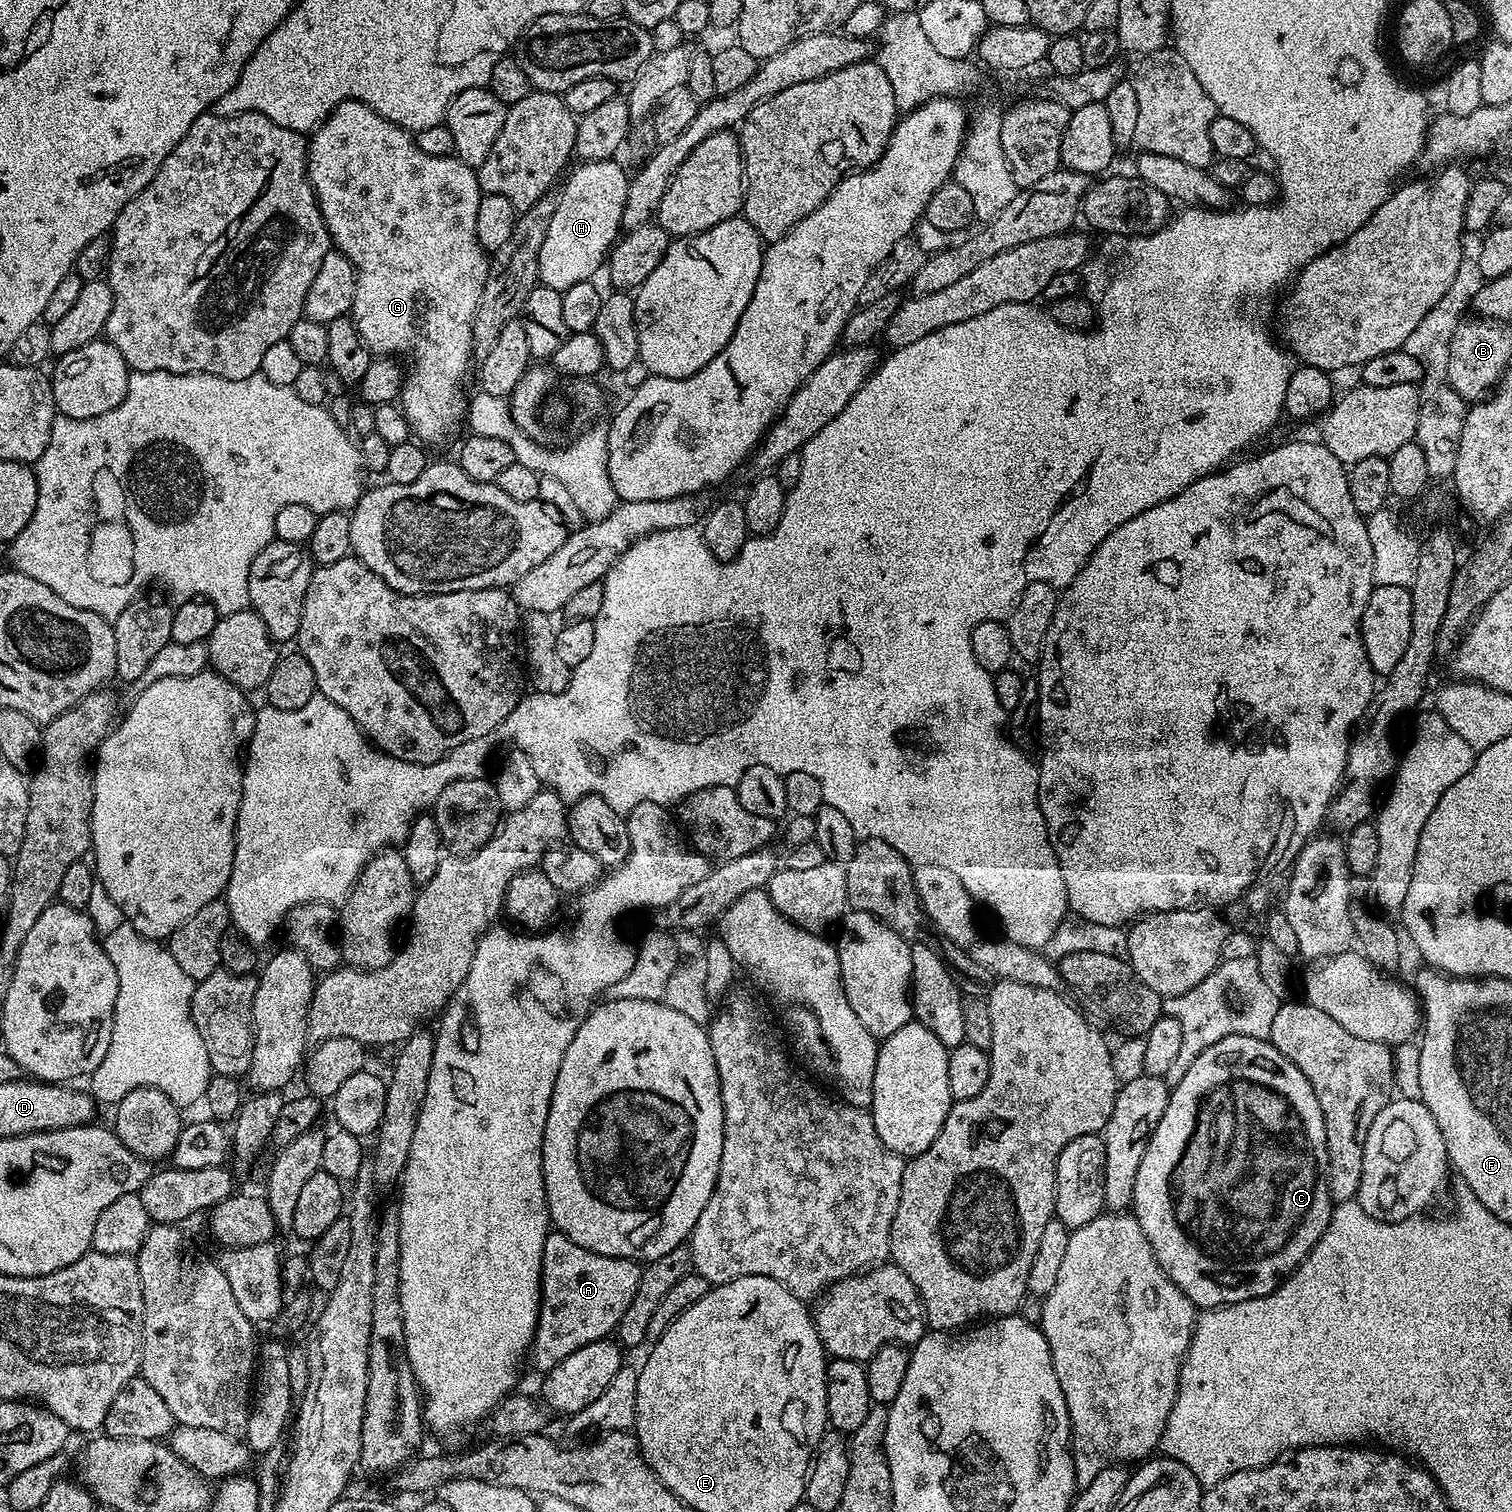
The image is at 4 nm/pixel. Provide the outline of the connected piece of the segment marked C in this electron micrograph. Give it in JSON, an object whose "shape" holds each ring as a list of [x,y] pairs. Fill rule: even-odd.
{"shape":[[[1231,1036],[1222,1038],[1222,1042],[1214,1042],[1198,1058],[1194,1058],[1194,1066],[1186,1070],[1182,1082],[1168,1093],[1166,1114],[1162,1114],[1162,1122],[1154,1130],[1150,1142],[1146,1146],[1146,1154],[1142,1154],[1142,1166],[1138,1166],[1138,1178],[1134,1178],[1134,1198],[1131,1211],[1138,1226],[1142,1226],[1142,1234],[1150,1242],[1154,1250],[1154,1258],[1162,1266],[1162,1270],[1190,1298],[1197,1309],[1221,1308],[1224,1304],[1246,1302],[1250,1298],[1262,1298],[1270,1294],[1284,1283],[1289,1274],[1314,1250],[1318,1238],[1326,1230],[1332,1217],[1334,1201],[1328,1189],[1328,1151],[1326,1150],[1326,1126],[1322,1122],[1322,1110],[1318,1106],[1318,1098],[1314,1098],[1314,1090],[1310,1082],[1285,1058],[1268,1040],[1259,1040],[1249,1036]]]}

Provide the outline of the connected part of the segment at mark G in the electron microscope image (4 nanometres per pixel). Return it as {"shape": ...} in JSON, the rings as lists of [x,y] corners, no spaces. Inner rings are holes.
{"shape":[[[344,100],[324,119],[324,123],[311,133],[308,140],[308,180],[312,183],[312,189],[320,207],[320,216],[326,222],[335,251],[341,252],[356,267],[356,297],[352,303],[350,315],[356,321],[358,334],[363,338],[364,345],[381,357],[401,358],[400,356],[404,356],[409,366],[408,368],[406,366],[404,386],[400,390],[398,404],[408,422],[411,435],[425,445],[442,443],[447,436],[454,435],[459,428],[462,428],[462,421],[466,416],[466,400],[465,397],[460,397],[460,383],[463,382],[464,375],[468,372],[468,363],[473,363],[474,360],[472,319],[475,311],[478,310],[483,287],[486,286],[490,259],[489,253],[485,252],[476,237],[478,202],[482,193],[480,184],[476,181],[475,171],[469,164],[463,164],[462,161],[457,160],[455,155],[422,154],[422,150],[418,150],[413,133],[382,118],[373,108],[360,100]]]}

